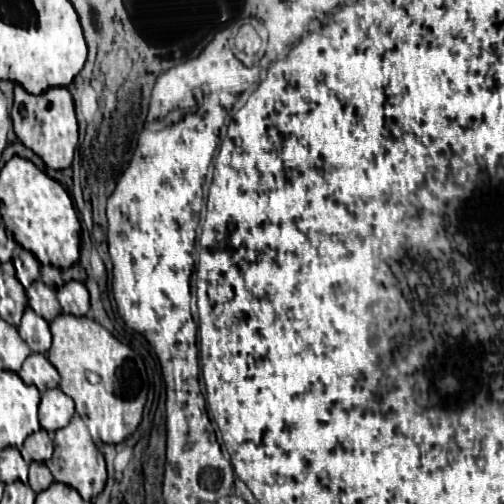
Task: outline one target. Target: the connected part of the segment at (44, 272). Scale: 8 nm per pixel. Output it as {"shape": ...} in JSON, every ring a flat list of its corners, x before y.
{"shape":[[52,265,42,266,40,269,40,278,46,285,50,285,52,289,60,289,64,285,62,277,60,277,60,269,54,269]]}

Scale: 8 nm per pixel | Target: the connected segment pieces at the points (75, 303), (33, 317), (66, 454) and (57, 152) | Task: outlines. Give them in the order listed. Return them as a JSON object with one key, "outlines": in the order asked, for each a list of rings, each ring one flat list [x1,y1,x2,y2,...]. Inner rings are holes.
{"outlines":[[[68,281,60,291,58,291,58,301,62,307,62,313,82,317,88,313,90,303,88,303,88,289,78,283,78,281]],[[26,307,24,311,22,323,18,325,18,333,34,353,46,353,52,345,48,323,42,317,38,317,30,307]],[[74,415,70,425,58,429,54,435,54,457,52,457,50,471,52,471,56,481,74,487,82,495,84,501,94,499,104,489,107,481,106,462,102,453,96,449,94,442,97,446,105,444,100,439,98,425,88,419,88,427,86,427,86,423,80,419,80,415],[88,428,90,433,88,433]],[[20,85,14,89,14,105,12,105,12,123,16,137,32,149,48,167,52,169,68,169,72,165,78,147,79,127,74,115,72,95,66,87,48,89,42,95,26,93]]]}

